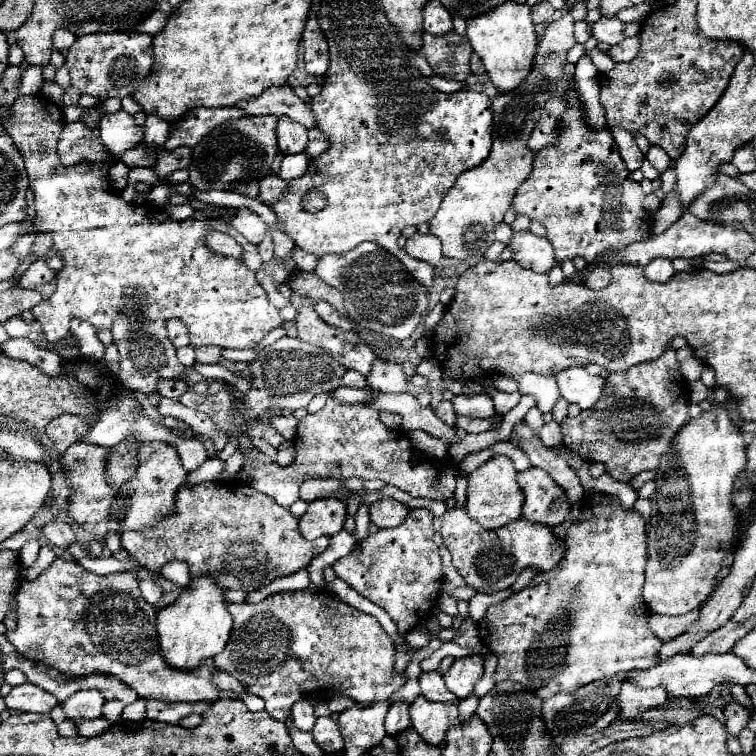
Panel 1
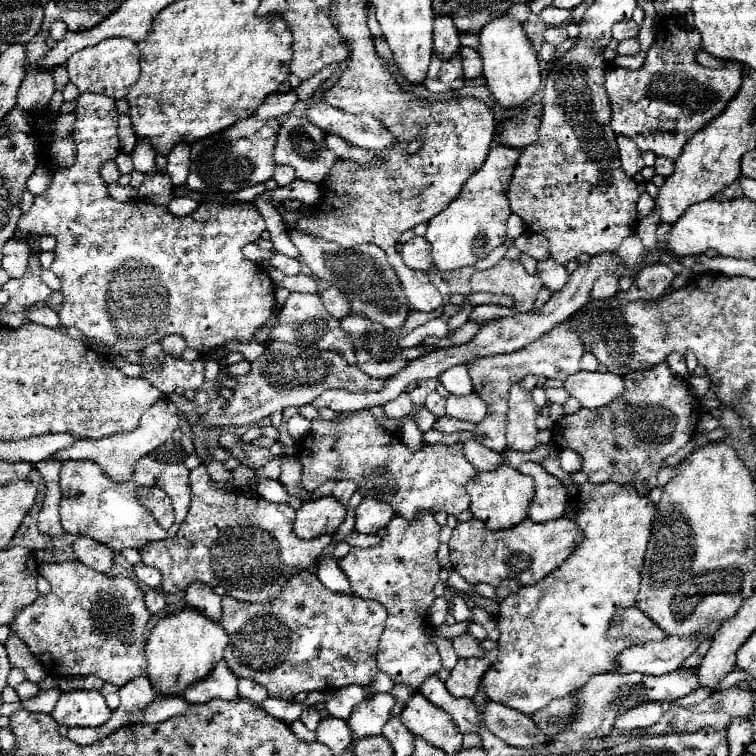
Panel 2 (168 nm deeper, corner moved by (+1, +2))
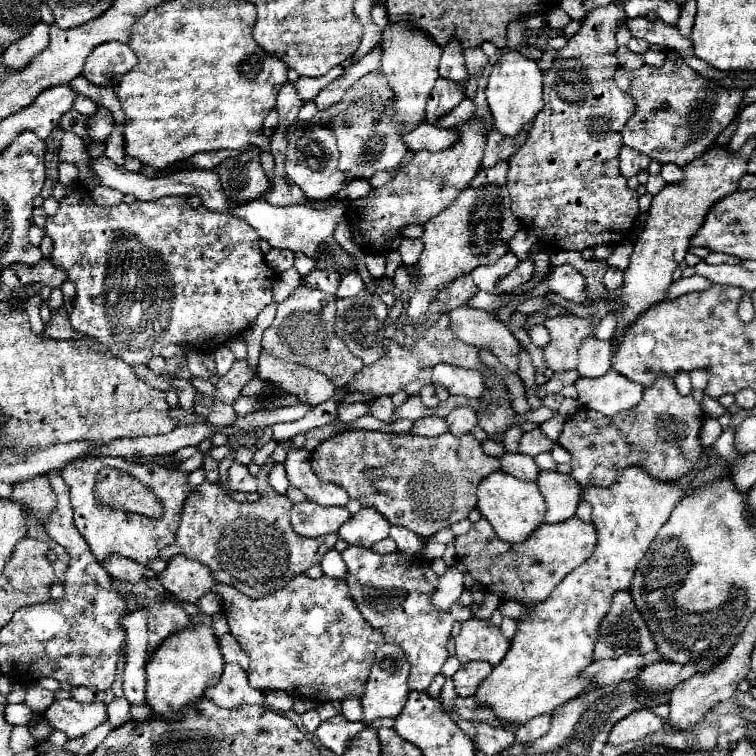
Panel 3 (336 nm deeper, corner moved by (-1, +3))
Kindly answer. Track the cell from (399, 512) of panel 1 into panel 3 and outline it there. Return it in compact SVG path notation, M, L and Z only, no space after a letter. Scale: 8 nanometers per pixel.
M364 506L348 522L344 522L344 526L338 530L338 536L348 544L370 548L372 544L386 538L388 530L390 524L386 522L386 518L382 518L378 510L370 510Z

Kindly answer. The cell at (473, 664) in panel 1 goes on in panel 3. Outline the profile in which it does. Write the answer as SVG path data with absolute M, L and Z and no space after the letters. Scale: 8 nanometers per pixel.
M466 662L458 668L458 672L452 676L458 696L474 696L478 684L490 674L492 664L490 662Z

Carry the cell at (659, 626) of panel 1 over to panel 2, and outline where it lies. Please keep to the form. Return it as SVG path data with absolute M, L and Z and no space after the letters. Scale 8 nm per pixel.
M626 607L614 613L608 629L608 637L622 637L628 639L630 643L640 645L648 641L660 641L664 639L664 633L640 609Z

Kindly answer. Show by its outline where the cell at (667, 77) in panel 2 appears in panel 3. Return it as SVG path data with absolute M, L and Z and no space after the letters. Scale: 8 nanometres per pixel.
M676 50L666 52L666 62L660 68L652 68L648 64L638 70L618 68L614 82L622 92L634 98L636 106L634 116L630 116L630 122L626 122L622 130L624 144L644 152L652 160L662 164L672 162L678 166L700 156L718 138L718 134L738 114L746 92L744 88L728 88L706 80L696 70L688 68Z

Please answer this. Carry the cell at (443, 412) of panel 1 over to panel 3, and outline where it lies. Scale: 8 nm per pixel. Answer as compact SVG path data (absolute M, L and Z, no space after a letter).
M426 386L420 390L420 398L422 398L422 404L428 406L428 408L436 408L440 404L436 392L434 392L434 386Z

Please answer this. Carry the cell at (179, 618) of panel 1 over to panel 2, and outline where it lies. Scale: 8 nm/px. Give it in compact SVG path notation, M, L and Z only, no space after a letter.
M184 607L172 617L160 619L146 641L148 679L160 695L182 695L192 683L204 679L222 659L228 645L228 635L220 623L204 617L192 607Z

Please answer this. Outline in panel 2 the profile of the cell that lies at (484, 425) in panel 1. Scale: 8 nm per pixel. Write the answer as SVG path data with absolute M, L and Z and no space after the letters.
M440 417L436 419L434 423L434 431L440 431L440 433L458 433L458 431L474 431L474 423L464 423L464 421L458 421L458 419L452 419L452 417Z

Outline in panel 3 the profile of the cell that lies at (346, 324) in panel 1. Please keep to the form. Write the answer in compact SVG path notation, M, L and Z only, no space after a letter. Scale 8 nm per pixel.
M348 272L342 276L340 284L338 284L338 292L336 292L336 298L352 298L356 296L358 292L364 290L364 282L362 278L356 274L356 272Z

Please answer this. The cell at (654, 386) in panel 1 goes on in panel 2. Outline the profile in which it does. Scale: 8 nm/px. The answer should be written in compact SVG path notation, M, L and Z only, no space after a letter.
M658 363L656 367L648 371L638 371L636 375L626 375L624 383L626 391L620 399L616 399L616 403L610 403L600 411L580 409L574 415L564 415L562 419L558 419L552 427L552 439L558 449L568 447L582 457L580 471L588 475L590 483L634 483L638 493L648 495L656 487L656 475L662 467L662 461L674 455L692 439L696 423L700 419L700 401L692 397L687 382L672 375L666 363Z

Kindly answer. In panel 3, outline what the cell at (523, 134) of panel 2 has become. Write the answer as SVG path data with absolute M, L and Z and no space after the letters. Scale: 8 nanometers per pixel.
M490 130L488 134L486 134L486 150L484 150L484 158L482 158L484 168L494 166L500 160L508 160L512 154L516 154L516 150L522 146L522 142L526 142L528 130L522 130L522 134L516 134L514 138L506 138L504 134L498 134L498 130Z

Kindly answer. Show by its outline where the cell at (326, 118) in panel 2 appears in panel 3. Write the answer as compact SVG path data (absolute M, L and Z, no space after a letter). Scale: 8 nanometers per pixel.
M422 122L414 130L406 130L402 142L406 142L406 148L410 152L418 150L430 150L430 152L440 152L448 148L450 144L456 142L456 132L450 128L438 128L434 124Z

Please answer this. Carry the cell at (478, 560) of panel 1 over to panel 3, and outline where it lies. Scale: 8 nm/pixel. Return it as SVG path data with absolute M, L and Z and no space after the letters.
M480 518L466 534L456 536L454 546L458 562L466 566L476 582L490 588L490 592L496 592L506 600L538 602L546 600L570 570L590 558L596 546L596 530L588 522L568 518L558 524L542 524L530 534L530 540L514 544L498 540L486 518Z

